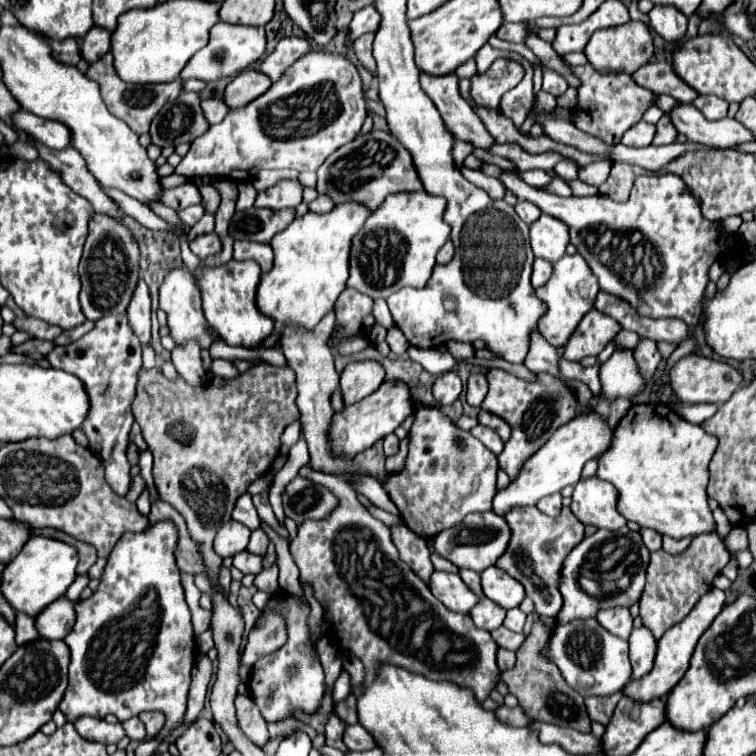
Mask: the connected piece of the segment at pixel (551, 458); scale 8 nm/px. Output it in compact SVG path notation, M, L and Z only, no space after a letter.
M589 410L587 414L575 416L571 422L563 424L551 438L549 442L529 458L517 476L515 482L511 482L505 490L497 492L493 498L493 510L499 516L505 516L513 506L535 506L537 500L543 496L561 492L565 486L575 486L585 462L599 458L613 440L613 428L595 412Z

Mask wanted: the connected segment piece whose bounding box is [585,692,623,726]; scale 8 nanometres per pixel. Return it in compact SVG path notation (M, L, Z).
M613 694L613 696L607 696L607 698L587 698L585 700L585 706L589 710L589 718L593 722L599 722L603 726L607 726L607 722L611 720L613 716L613 710L617 706L617 702L623 698L623 694Z

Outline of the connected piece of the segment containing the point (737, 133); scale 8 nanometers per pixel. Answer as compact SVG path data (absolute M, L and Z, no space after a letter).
M677 104L669 118L679 134L683 134L691 142L715 146L715 148L733 148L741 142L751 142L755 136L735 118L721 118L721 120L707 120L693 104Z

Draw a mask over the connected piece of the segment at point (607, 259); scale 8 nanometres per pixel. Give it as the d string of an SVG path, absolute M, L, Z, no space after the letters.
M503 172L501 182L519 200L533 202L535 206L541 208L541 212L555 216L569 226L571 244L579 250L579 254L587 260L593 274L599 278L601 290L627 300L643 316L673 316L689 326L699 324L701 300L705 286L709 282L707 270L715 260L721 258L721 254L725 254L723 238L727 236L719 232L717 228L719 222L709 222L703 218L697 200L691 196L691 192L687 190L679 176L675 174L639 176L625 204L615 204L611 198L603 196L561 198L555 194L547 194L539 188L525 184L515 172Z

